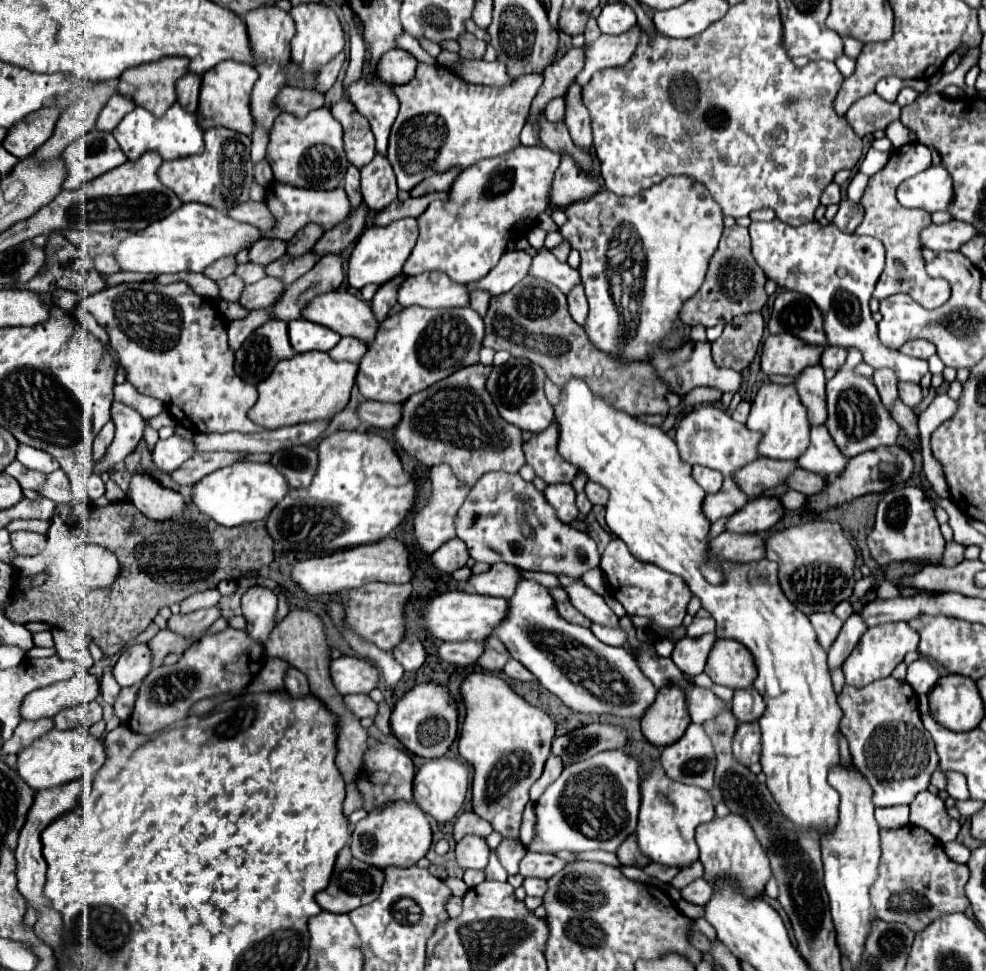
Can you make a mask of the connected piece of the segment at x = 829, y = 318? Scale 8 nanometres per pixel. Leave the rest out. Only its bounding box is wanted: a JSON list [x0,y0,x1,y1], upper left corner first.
[749,219,929,383]

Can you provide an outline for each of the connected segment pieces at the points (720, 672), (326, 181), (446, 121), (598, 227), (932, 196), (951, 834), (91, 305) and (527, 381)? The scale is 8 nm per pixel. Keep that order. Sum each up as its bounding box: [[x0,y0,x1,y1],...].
[[705,639,757,689],[267,107,349,189],[387,63,543,191],[561,175,723,365],[897,165,953,213],[911,791,959,843],[85,281,263,433],[487,357,553,433]]

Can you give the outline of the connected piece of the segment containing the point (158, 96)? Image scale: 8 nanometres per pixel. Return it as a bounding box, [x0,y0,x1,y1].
[117,57,189,117]

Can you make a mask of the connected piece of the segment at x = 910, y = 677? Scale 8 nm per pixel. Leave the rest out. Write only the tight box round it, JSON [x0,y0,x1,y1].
[905,655,941,703]

